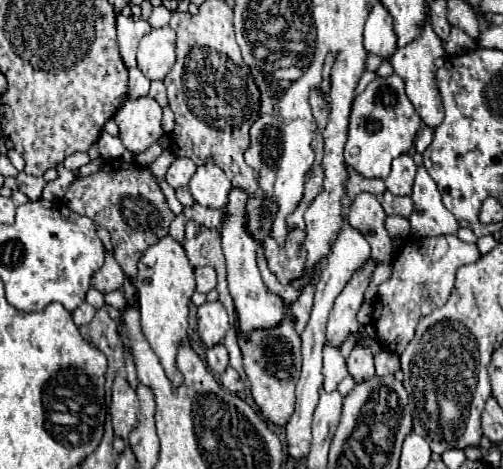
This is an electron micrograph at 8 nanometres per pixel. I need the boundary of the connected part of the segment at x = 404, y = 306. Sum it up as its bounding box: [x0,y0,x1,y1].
[373,235,481,355]

